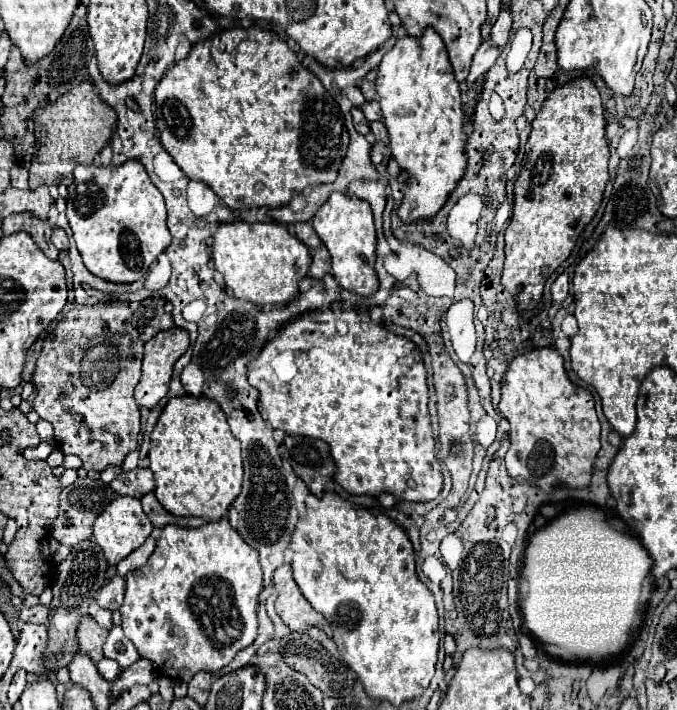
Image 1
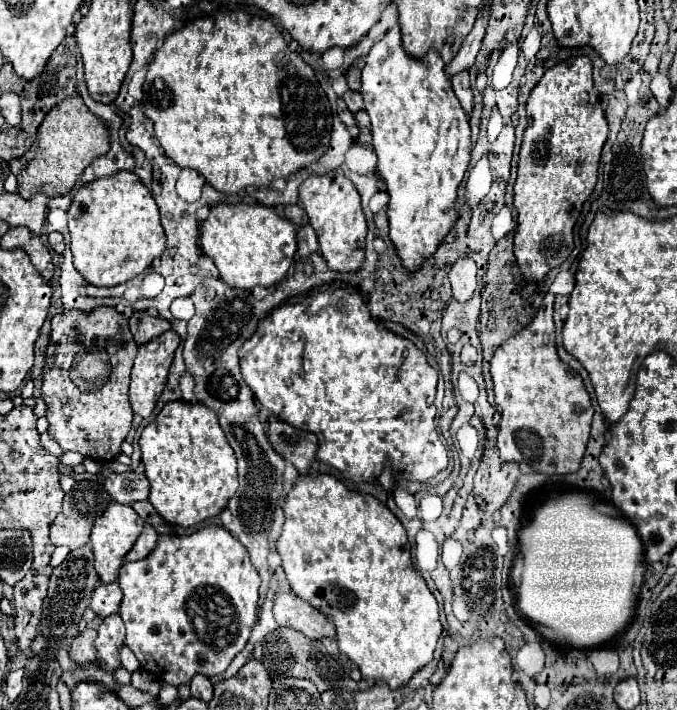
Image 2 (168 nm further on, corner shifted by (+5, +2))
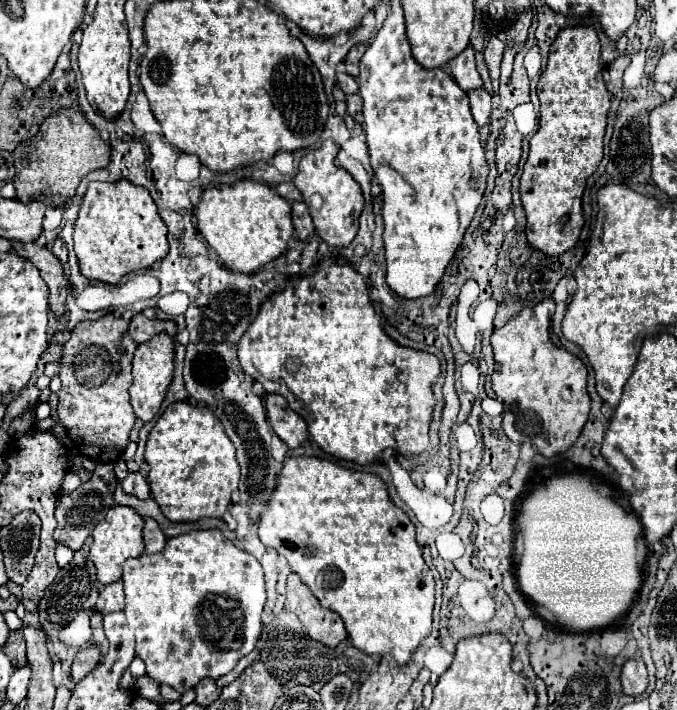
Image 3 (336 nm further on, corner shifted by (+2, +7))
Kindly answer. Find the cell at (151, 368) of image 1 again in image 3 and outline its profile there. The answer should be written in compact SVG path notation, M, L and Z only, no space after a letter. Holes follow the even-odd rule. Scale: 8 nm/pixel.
M156 334L148 342L138 344L132 362L132 376L134 382L130 386L130 404L136 418L140 418L142 422L150 422L158 412L174 376L174 342L168 334Z

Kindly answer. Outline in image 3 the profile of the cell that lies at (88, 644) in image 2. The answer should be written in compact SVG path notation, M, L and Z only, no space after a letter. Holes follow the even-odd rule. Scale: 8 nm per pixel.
M84 646L72 660L72 680L80 682L100 662L100 650L96 646Z

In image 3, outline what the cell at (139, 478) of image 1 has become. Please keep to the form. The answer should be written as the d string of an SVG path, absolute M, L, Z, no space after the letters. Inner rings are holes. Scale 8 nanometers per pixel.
M130 472L126 476L126 480L122 480L122 490L130 496L136 496L140 500L148 500L150 498L150 488L146 484L146 478L140 472Z

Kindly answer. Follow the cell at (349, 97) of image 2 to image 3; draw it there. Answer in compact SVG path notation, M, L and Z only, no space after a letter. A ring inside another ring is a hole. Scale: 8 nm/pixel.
M342 70L336 74L336 82L340 84L340 88L342 88L344 94L356 94L358 92L358 82L350 74L346 74Z

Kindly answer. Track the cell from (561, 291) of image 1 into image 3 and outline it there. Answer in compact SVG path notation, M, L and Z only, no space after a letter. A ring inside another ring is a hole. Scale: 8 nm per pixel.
M546 298L534 308L524 308L492 334L496 362L492 388L504 404L502 430L512 442L534 444L546 458L566 452L576 442L590 412L586 366L580 358L570 354L552 332L552 314L554 300Z

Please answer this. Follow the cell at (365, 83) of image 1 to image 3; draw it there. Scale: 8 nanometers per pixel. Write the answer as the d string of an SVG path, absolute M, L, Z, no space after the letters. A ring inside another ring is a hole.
M356 44L356 46L346 54L346 58L344 58L346 72L348 72L350 76L354 76L354 78L358 76L358 62L360 62L364 50L366 50L366 44Z

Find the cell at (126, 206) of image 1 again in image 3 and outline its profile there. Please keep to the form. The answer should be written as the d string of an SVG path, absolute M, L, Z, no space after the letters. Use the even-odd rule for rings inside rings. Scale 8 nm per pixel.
M128 180L114 184L92 182L74 222L74 252L80 272L90 280L118 284L128 272L150 268L168 254L166 234L166 224L158 216L146 188L134 186Z

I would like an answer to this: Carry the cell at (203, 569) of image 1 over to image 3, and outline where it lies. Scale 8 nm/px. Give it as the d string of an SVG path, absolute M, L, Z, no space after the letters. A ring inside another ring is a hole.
M192 530L188 534L176 536L176 538L168 538L166 548L162 552L158 552L158 554L144 554L144 556L138 556L138 558L128 558L124 562L122 582L124 582L124 592L126 592L124 614L126 614L128 624L134 628L134 634L136 634L136 656L144 660L146 674L152 680L156 680L158 684L172 686L180 694L184 694L186 690L194 688L204 678L218 680L218 678L226 676L228 672L232 672L232 668L238 664L238 660L244 658L246 654L250 654L254 650L258 638L260 638L260 630L262 630L260 614L262 614L262 608L264 608L264 602L266 602L262 566L260 566L260 562L254 556L250 556L248 552L236 548L234 542L230 542L228 538L224 538L224 534L220 530Z

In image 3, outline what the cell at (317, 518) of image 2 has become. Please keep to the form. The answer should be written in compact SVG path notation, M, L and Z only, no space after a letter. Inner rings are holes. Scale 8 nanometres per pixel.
M286 456L284 466L280 470L280 478L276 482L276 488L268 500L268 508L260 514L260 526L258 526L258 536L262 540L264 546L272 546L278 554L282 554L292 572L300 576L300 580L312 590L312 594L320 600L320 604L336 614L340 614L340 618L346 624L346 630L350 634L350 642L366 652L368 656L384 656L390 654L396 658L398 664L406 664L410 660L410 656L414 654L414 650L418 648L418 644L430 634L430 626L432 626L432 610L434 610L434 578L430 568L426 566L420 546L416 544L414 538L414 524L410 522L410 518L398 508L394 506L394 502L388 496L386 484L382 484L382 480L376 474L368 474L368 472L356 472L350 468L342 468L330 460L320 460L320 458L310 458L310 456Z

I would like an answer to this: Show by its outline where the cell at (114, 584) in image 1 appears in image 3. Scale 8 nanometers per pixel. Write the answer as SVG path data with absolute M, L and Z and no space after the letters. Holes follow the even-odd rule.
M114 582L108 584L100 590L98 602L96 602L96 612L100 614L110 614L110 612L118 612L124 608L124 590L122 590L122 582Z

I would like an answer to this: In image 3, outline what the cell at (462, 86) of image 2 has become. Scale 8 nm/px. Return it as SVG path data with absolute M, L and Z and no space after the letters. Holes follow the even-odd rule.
M482 88L482 90L472 90L468 92L470 98L470 106L472 106L472 116L476 120L478 126L486 126L490 122L490 94Z

